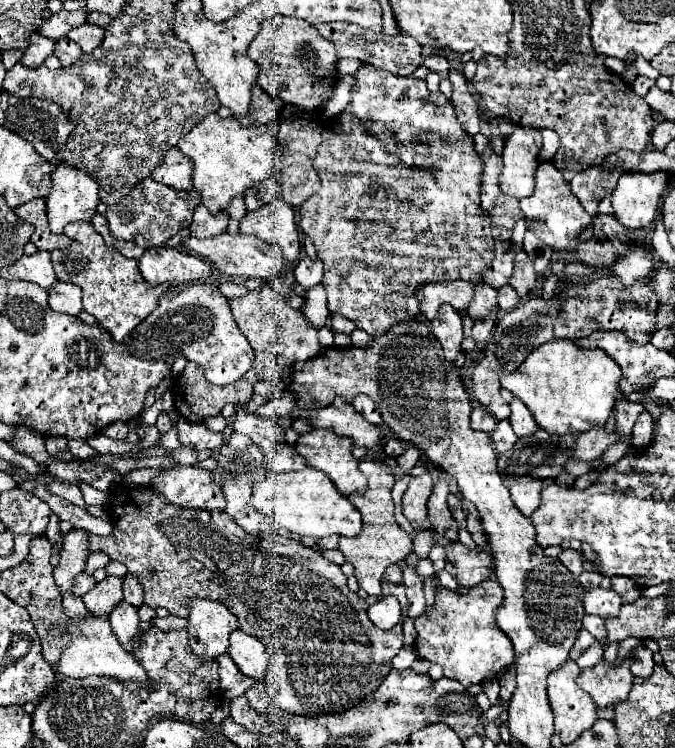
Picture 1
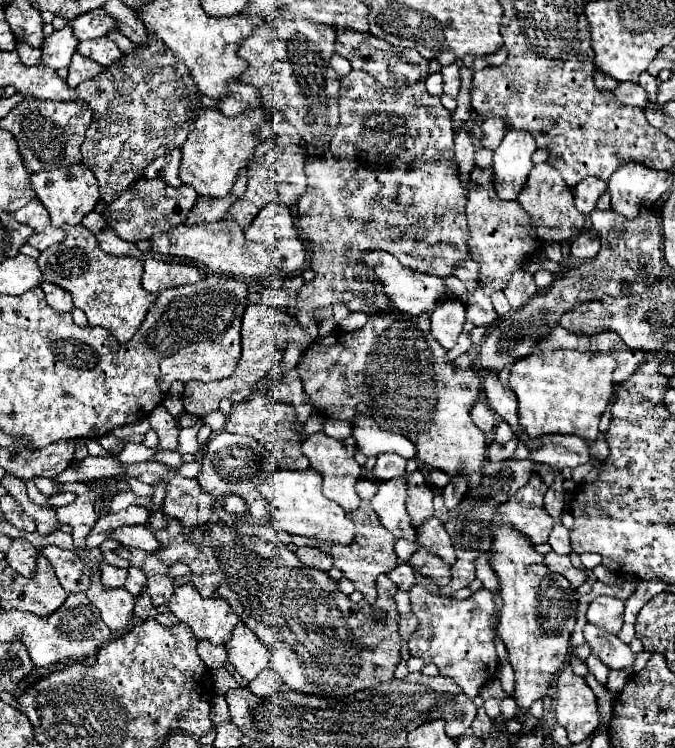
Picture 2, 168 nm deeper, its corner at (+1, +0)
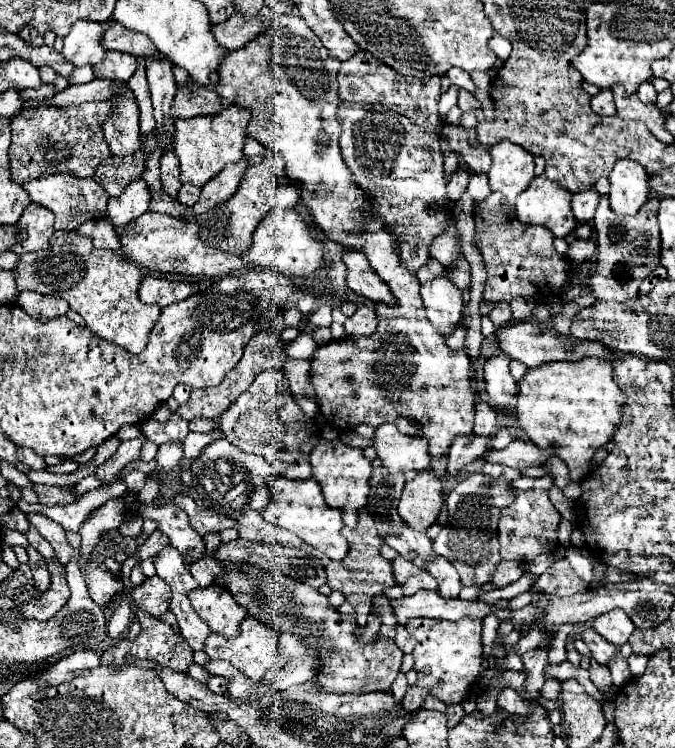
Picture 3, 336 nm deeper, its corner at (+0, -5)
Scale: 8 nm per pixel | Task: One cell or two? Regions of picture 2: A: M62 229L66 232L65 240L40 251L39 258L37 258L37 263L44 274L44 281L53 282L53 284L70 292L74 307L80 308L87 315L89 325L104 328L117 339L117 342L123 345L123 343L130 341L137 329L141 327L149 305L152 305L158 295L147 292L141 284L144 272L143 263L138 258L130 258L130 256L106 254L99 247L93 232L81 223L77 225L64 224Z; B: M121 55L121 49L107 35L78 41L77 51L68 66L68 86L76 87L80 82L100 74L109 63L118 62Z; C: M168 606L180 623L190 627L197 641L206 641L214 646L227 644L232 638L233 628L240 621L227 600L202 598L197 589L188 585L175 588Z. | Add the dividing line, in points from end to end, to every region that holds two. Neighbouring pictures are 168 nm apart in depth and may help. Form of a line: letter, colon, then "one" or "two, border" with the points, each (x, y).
A: one
B: two, border (77, 51), (93, 59), (102, 68)
C: one

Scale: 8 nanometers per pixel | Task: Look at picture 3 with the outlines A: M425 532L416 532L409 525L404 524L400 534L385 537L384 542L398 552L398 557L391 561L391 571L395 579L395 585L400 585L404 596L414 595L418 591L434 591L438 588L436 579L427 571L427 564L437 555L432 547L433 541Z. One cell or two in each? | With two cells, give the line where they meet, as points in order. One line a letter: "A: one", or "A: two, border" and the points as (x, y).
A: two, border (399, 556), (404, 556), (417, 566), (426, 569)

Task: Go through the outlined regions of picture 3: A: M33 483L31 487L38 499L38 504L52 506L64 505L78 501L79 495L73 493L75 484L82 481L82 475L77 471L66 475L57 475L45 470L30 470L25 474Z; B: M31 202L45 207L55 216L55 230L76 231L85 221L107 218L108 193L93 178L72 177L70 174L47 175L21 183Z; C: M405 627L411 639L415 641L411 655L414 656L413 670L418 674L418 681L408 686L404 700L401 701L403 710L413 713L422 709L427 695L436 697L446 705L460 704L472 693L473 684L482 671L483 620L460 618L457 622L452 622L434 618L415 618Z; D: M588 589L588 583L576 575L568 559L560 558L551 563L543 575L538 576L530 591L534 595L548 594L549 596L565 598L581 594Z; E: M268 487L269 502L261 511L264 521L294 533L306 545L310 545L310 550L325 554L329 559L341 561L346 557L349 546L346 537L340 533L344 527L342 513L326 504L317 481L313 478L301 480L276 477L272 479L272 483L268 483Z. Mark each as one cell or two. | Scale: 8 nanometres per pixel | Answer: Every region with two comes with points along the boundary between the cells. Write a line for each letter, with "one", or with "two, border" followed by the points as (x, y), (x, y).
A: two, border (33, 484), (54, 485), (74, 484)
B: one
C: one
D: one
E: one

